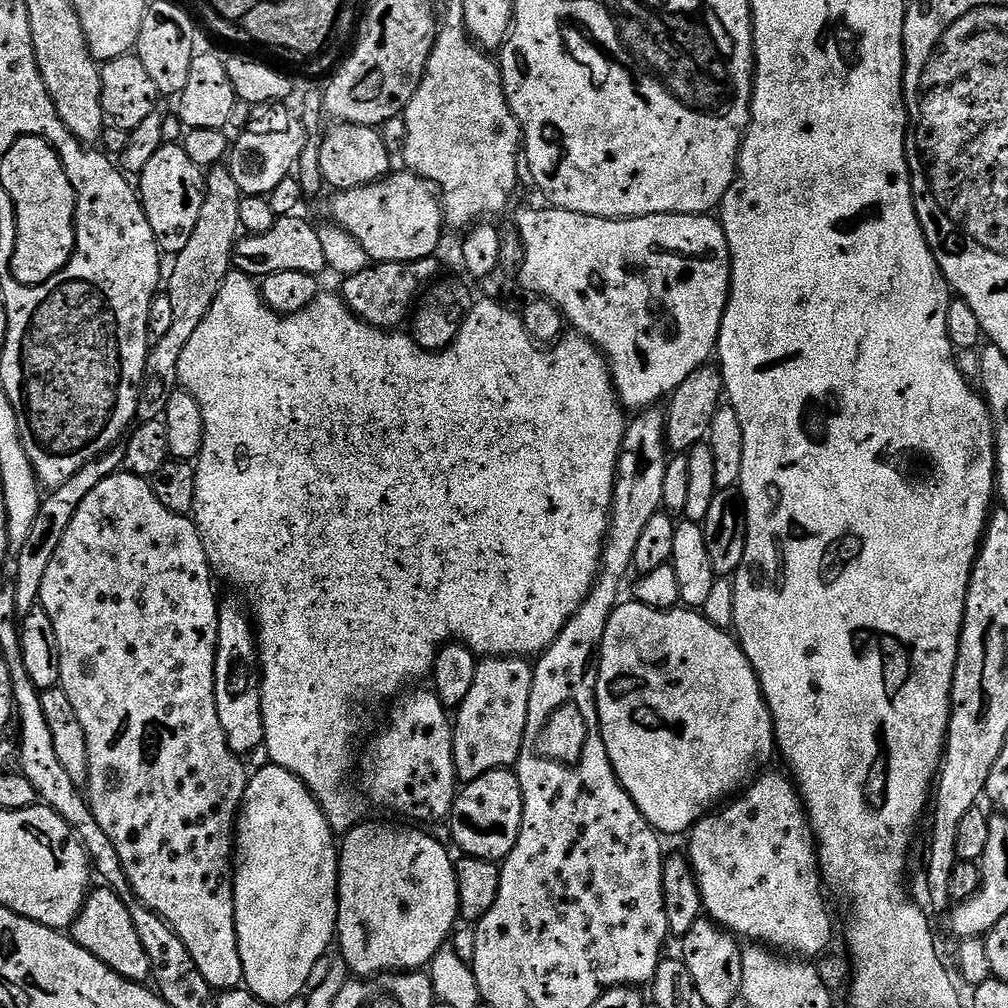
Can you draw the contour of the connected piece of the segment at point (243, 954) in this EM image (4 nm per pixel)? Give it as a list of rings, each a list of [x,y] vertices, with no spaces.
[[[268,762],[265,768],[253,771],[248,777],[248,785],[244,791],[244,800],[240,803],[240,810],[236,817],[236,831],[234,833],[234,879],[232,893],[234,894],[234,914],[236,915],[236,937],[238,938],[238,954],[242,962],[242,984],[247,991],[252,992],[266,1006],[278,1004],[285,1006],[292,998],[301,995],[309,987],[308,979],[312,971],[320,964],[320,959],[329,955],[330,949],[336,940],[336,915],[340,901],[340,858],[338,855],[338,840],[323,810],[315,796],[309,792],[305,784],[290,770]]]

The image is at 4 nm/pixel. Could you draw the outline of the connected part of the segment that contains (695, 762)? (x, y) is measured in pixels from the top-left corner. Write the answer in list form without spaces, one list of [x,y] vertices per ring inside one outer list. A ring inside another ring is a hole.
[[[635,602],[624,603],[617,603],[613,608],[606,622],[606,630],[598,641],[600,672],[595,673],[595,678],[596,713],[600,719],[600,737],[604,740],[612,768],[616,771],[621,786],[628,791],[648,825],[665,837],[666,835],[676,836],[679,832],[687,833],[700,819],[709,815],[710,810],[721,803],[719,800],[723,796],[731,797],[739,793],[749,781],[761,775],[762,769],[768,766],[763,764],[770,763],[772,756],[774,760],[774,753],[777,751],[776,731],[772,726],[772,715],[768,710],[767,702],[764,701],[764,692],[760,689],[758,678],[746,654],[741,650],[739,640],[731,631],[712,625],[699,611],[688,606],[663,609],[642,606]]]

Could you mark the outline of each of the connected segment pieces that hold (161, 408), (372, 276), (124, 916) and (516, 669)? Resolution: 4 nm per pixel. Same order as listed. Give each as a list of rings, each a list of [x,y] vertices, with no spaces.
[[[217,166],[207,173],[204,205],[198,226],[194,226],[194,234],[190,234],[190,243],[171,261],[172,273],[166,276],[166,295],[170,298],[174,326],[170,326],[165,336],[148,349],[136,407],[137,421],[161,419],[170,398],[178,391],[178,358],[182,358],[186,342],[190,342],[194,330],[202,326],[202,318],[206,318],[224,279],[233,271],[232,253],[236,250],[236,241],[242,232],[238,218],[241,195],[238,182],[234,182],[227,167]]]
[[[427,256],[421,260],[406,262],[373,263],[366,270],[353,276],[343,277],[344,284],[338,289],[344,305],[364,324],[371,328],[396,330],[400,323],[409,319],[418,297],[441,275],[439,259]]]
[[[93,887],[85,898],[82,910],[70,929],[72,939],[78,946],[82,946],[82,950],[94,954],[94,958],[98,958],[122,978],[147,981],[152,975],[150,962],[142,950],[142,942],[138,942],[138,930],[134,930],[130,910],[126,910],[122,898],[118,898],[118,894],[114,894],[111,888],[99,887]]]
[[[518,656],[503,658],[484,658],[477,663],[474,674],[474,686],[470,686],[470,694],[466,694],[466,702],[455,709],[452,745],[454,746],[454,766],[457,781],[467,782],[482,778],[482,774],[490,774],[499,768],[511,769],[520,758],[524,745],[524,735],[530,731],[528,711],[534,701],[534,679],[532,668],[527,659]]]

